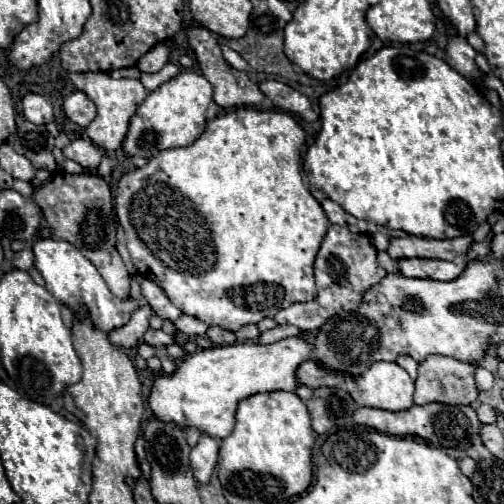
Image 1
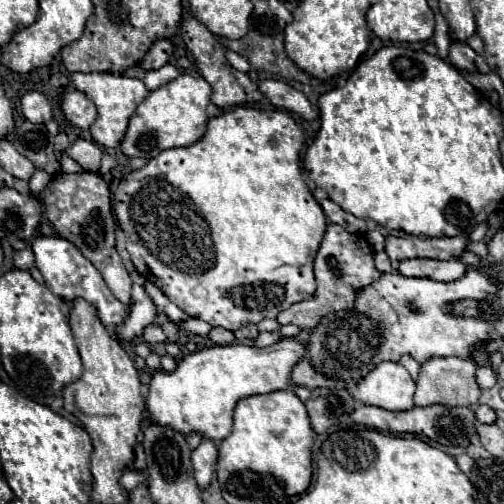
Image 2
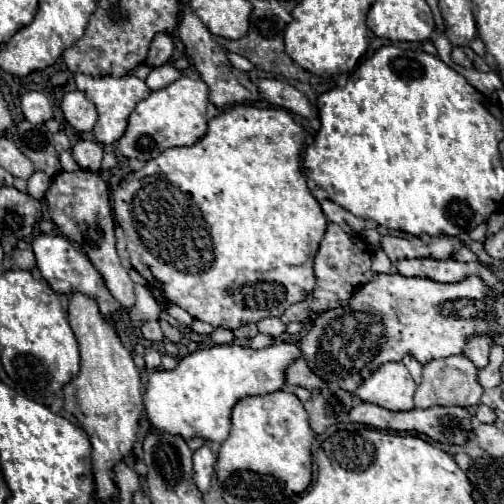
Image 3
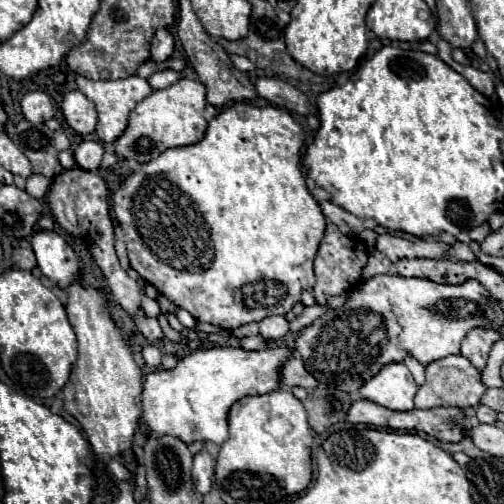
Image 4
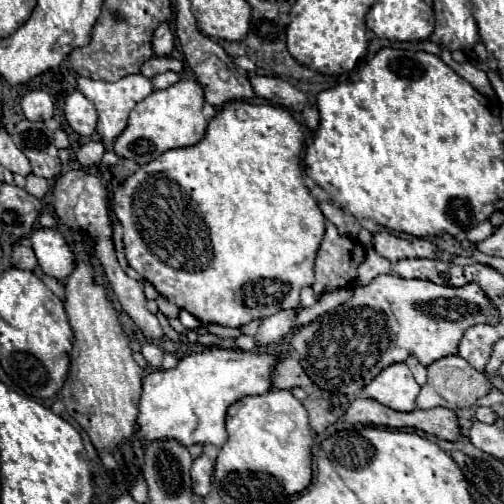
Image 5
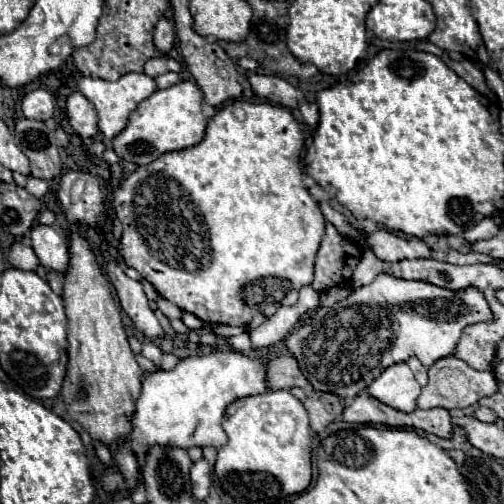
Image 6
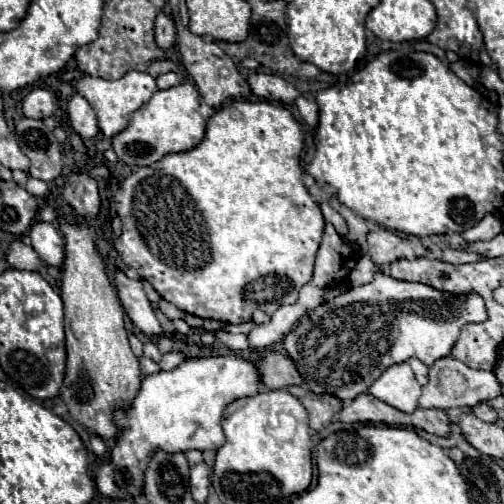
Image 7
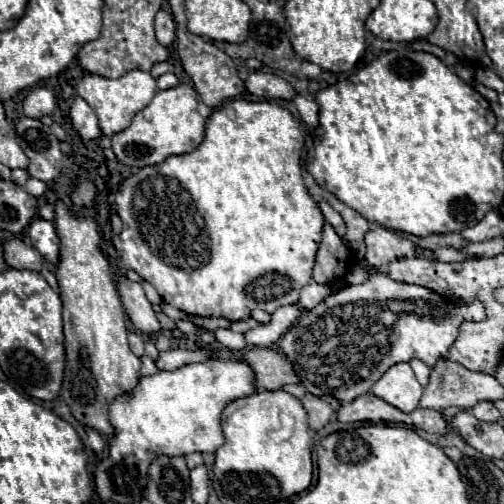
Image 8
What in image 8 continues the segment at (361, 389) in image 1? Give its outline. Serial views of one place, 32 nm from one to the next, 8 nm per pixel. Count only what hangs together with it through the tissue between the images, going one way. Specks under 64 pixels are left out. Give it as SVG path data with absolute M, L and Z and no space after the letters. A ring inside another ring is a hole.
M408 362L388 368L388 372L372 386L372 392L402 412L416 410L422 398L422 386Z

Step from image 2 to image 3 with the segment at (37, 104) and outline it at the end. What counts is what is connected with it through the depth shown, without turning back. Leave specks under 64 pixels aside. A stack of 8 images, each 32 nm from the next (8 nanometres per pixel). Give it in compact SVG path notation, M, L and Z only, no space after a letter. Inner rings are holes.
M26 92L20 106L26 120L32 124L42 124L52 118L52 104L42 92Z

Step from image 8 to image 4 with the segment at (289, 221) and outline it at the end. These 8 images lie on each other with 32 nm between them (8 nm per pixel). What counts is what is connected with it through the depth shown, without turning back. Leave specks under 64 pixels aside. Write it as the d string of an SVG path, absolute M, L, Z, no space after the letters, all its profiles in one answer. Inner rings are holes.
M236 102L222 110L218 116L214 116L208 122L206 136L192 146L184 148L170 148L162 152L158 158L146 162L138 172L130 174L120 188L112 196L112 208L116 214L116 220L124 228L124 240L128 248L128 260L130 266L146 280L150 282L162 296L166 296L172 304L178 308L188 310L198 322L210 322L220 328L238 328L248 322L264 320L272 314L284 314L292 310L300 302L300 292L304 288L314 286L314 256L318 252L318 246L324 236L326 218L318 206L318 202L312 198L312 194L306 188L304 176L300 172L300 150L302 150L304 138L300 124L290 116L288 110L276 108L276 106L250 106L246 102Z

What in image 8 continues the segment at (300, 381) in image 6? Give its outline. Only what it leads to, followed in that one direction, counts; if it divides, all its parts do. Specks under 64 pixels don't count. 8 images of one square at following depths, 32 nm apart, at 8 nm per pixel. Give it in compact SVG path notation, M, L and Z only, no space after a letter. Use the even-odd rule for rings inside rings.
M246 348L242 362L252 368L256 390L278 390L284 384L300 382L290 362L270 348Z

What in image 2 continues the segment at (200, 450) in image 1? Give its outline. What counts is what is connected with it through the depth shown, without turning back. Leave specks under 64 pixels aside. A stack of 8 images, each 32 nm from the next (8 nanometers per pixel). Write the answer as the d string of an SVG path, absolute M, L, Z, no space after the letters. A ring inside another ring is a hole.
M202 440L202 444L192 452L192 466L194 466L194 478L198 482L200 490L206 490L210 486L214 464L216 464L218 452L212 440Z

